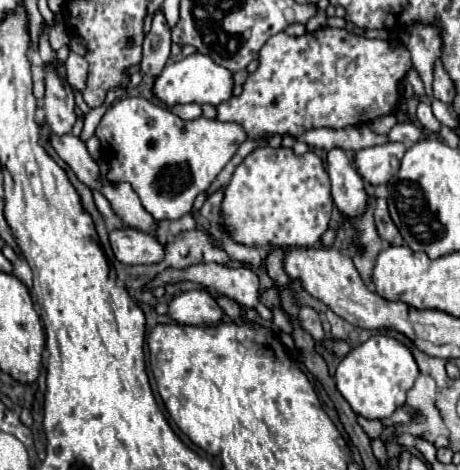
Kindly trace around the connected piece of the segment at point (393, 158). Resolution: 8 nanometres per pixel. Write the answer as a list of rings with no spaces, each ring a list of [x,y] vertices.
[[[377,145],[355,153],[353,165],[357,173],[371,185],[387,183],[399,169],[405,145]]]

